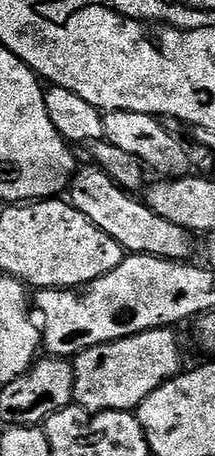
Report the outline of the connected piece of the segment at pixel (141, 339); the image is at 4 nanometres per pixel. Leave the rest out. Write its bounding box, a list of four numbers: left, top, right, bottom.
[73,328,183,412]

